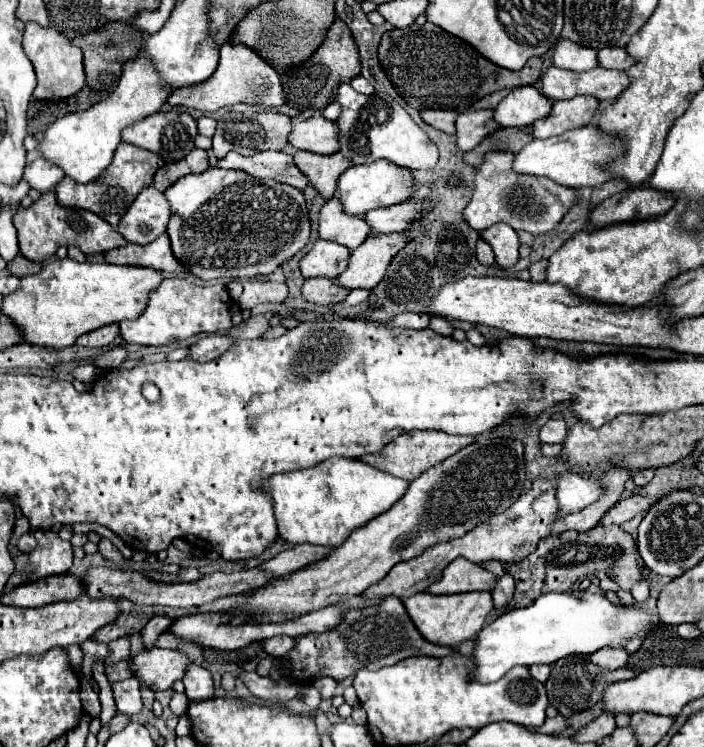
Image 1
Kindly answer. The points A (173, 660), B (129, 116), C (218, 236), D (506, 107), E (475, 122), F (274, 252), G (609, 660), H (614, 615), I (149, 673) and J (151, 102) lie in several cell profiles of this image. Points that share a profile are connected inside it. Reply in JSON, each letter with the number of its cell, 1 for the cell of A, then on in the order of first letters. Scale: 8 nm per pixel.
{"A":1,"B":2,"C":3,"D":4,"E":5,"F":3,"G":6,"H":7,"I":1,"J":2}

